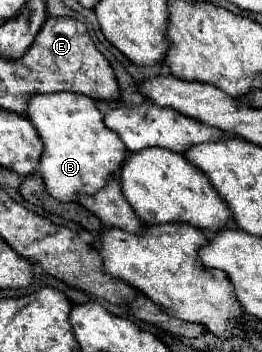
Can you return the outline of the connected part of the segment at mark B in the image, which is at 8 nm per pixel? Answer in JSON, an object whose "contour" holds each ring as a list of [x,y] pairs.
{"contour":[[[33,94],[27,100],[27,118],[43,142],[39,174],[47,192],[61,202],[77,200],[77,194],[95,194],[105,186],[107,176],[115,174],[125,160],[127,148],[117,134],[103,124],[103,114],[85,94]]]}

